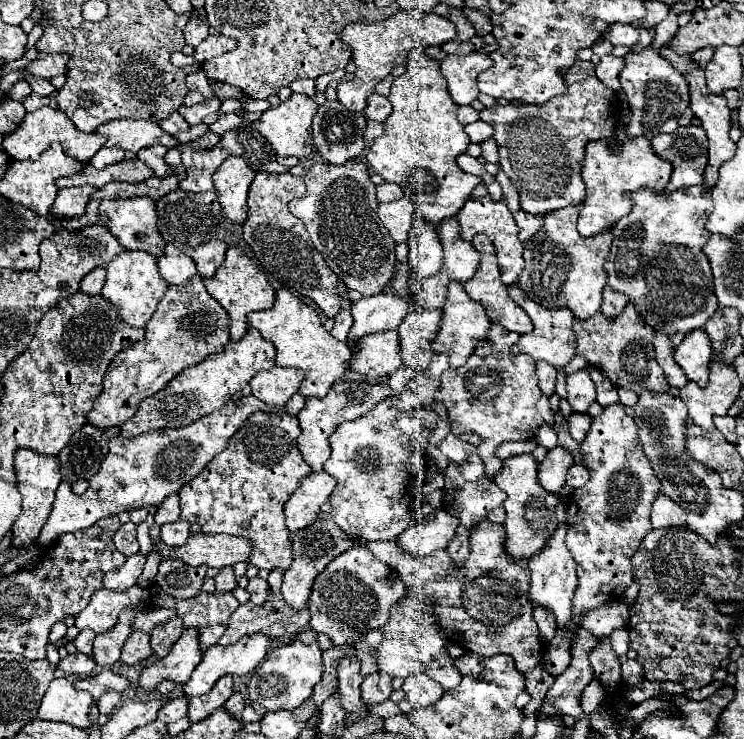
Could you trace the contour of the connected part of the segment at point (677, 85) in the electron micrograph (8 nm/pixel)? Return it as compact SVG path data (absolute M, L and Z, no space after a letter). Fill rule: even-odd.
M652 44L642 52L628 52L624 56L624 62L626 66L620 72L620 84L628 96L628 104L632 110L632 120L626 126L628 136L654 138L662 132L674 132L678 128L678 118L688 108L690 100L690 94L686 92L686 80L682 80L682 74L670 68L666 60L660 60Z

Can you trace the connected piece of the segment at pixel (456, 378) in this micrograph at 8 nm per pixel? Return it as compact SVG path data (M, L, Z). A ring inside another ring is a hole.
M492 324L486 338L480 340L462 368L448 368L440 378L440 388L434 398L442 402L450 416L454 416L452 432L440 442L440 450L450 462L462 464L466 456L478 454L486 466L486 476L494 478L502 460L494 456L496 448L504 440L532 440L538 428L544 424L536 410L536 400L542 396L538 388L538 376L534 372L534 360L526 354L512 354L512 344L520 338L518 332L510 332L500 324ZM460 432L476 432L482 442L470 446L458 438Z

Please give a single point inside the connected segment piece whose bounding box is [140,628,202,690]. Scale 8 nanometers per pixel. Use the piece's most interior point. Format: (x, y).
(185, 655)

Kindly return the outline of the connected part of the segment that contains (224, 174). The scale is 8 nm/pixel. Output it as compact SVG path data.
M228 156L214 174L214 186L218 190L218 202L226 216L242 224L246 220L248 188L254 180L254 170L238 156Z

